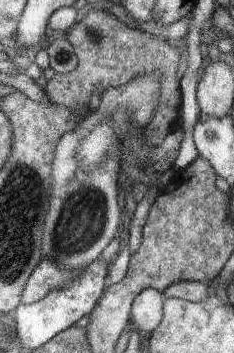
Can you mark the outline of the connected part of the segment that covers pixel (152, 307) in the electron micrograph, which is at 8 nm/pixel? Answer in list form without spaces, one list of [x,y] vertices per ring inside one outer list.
[[[151,287],[144,288],[136,296],[132,302],[131,314],[134,326],[141,334],[149,334],[159,324],[164,300],[164,296]]]

